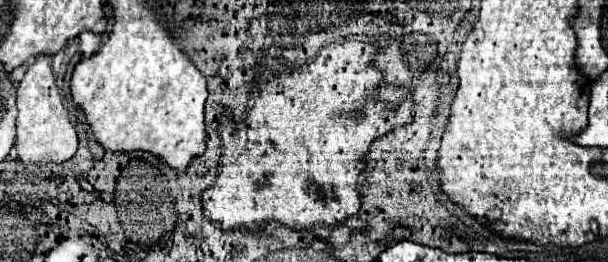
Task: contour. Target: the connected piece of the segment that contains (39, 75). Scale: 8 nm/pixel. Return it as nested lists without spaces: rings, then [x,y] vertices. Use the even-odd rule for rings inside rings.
[[[41,55],[29,65],[25,77],[17,89],[17,157],[29,163],[63,163],[71,159],[77,151],[77,131],[69,119],[69,111],[63,105],[63,97],[55,83],[55,73],[51,67],[51,55]]]

